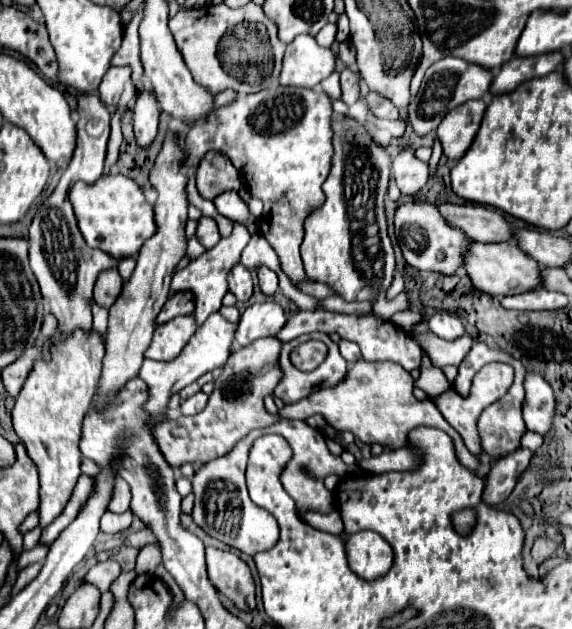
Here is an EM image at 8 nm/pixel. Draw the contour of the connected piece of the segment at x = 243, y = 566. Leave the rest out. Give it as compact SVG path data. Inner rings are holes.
M207 547L207 573L209 581L235 603L237 609L249 613L257 607L255 603L255 583L245 561L235 553Z

